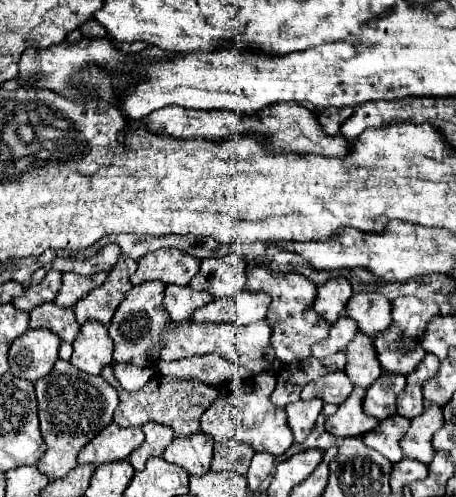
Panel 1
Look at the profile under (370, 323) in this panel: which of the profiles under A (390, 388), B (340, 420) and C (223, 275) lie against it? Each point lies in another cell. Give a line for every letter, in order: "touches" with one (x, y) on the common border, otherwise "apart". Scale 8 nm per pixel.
A: apart
B: apart
C: apart

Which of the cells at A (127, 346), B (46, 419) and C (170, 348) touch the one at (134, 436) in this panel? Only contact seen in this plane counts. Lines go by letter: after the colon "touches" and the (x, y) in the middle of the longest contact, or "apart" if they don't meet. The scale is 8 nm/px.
A: apart
B: touches (90, 441)
C: apart

